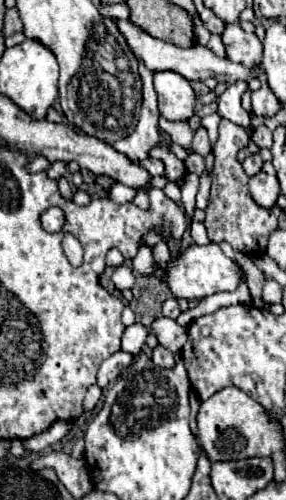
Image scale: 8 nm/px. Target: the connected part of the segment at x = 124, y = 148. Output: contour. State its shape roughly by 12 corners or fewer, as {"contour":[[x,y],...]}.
{"contour":[[140,60],[142,112],[134,132],[108,142],[130,160],[148,158],[160,140],[152,70]]}

